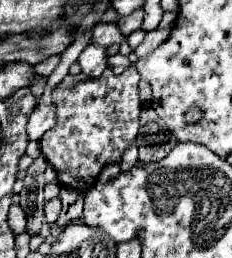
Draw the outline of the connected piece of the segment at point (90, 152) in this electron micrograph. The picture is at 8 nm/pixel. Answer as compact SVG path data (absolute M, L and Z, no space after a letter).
M107 66L99 78L87 78L73 88L55 88L51 92L57 122L43 134L41 152L57 170L59 184L87 190L107 164L121 160L121 154L139 130L139 80L141 76L135 66L123 74L115 74L111 66Z

